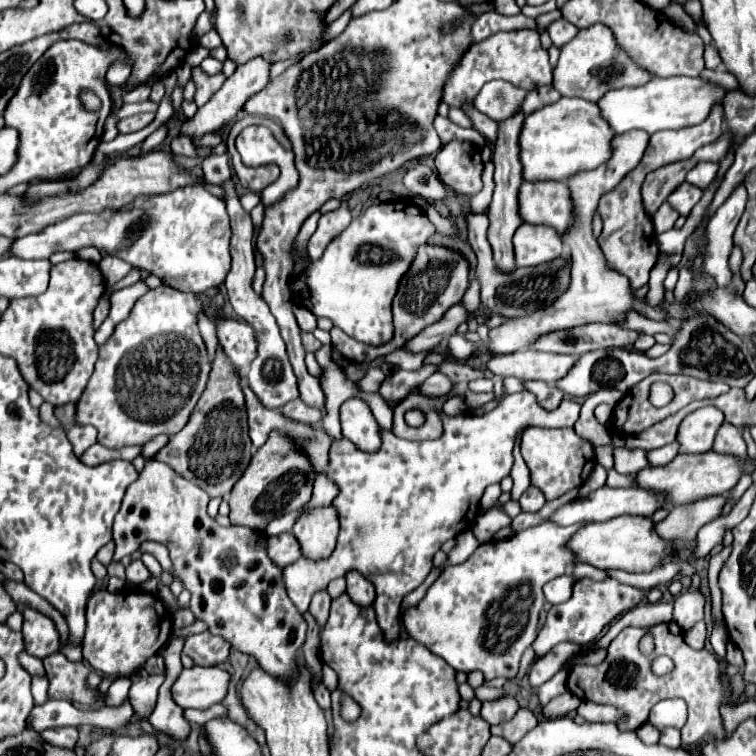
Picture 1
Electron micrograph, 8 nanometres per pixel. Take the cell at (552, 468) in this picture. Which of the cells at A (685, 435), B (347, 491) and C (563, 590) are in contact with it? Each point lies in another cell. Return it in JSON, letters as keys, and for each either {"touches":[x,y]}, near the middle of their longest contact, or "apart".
{"A":"apart","B":{"touches":[547,426]},"C":"apart"}

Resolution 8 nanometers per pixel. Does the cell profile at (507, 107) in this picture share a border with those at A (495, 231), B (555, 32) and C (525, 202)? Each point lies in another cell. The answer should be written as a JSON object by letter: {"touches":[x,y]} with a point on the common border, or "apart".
{"A":{"touches":[510,115]},"B":"apart","C":"apart"}

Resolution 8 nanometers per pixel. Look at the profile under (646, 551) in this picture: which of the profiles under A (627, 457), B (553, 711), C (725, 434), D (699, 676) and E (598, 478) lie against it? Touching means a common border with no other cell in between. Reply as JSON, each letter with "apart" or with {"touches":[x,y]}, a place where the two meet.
{"A":"apart","B":"apart","C":"apart","D":"apart","E":"apart"}

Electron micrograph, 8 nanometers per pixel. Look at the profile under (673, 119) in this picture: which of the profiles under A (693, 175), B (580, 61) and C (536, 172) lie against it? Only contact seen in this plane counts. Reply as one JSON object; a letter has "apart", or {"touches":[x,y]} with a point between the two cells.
{"A":"apart","B":{"touches":[623,87]},"C":{"touches":[604,119]}}

